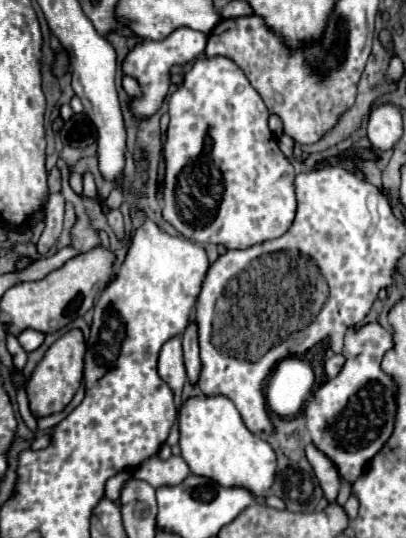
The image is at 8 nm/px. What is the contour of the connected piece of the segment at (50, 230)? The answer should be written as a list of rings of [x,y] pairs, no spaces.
[[[55,167],[49,171],[49,197],[43,208],[45,231],[37,243],[39,253],[47,253],[47,249],[57,243],[62,232],[65,205],[65,200],[61,197],[61,175]]]

